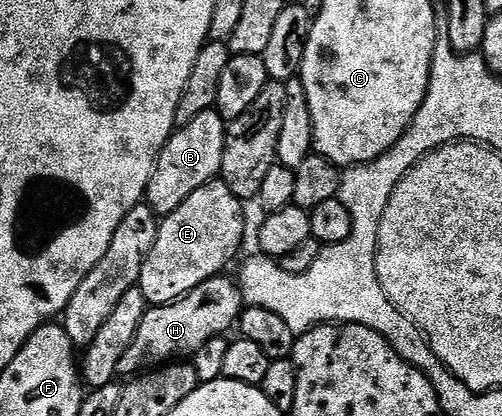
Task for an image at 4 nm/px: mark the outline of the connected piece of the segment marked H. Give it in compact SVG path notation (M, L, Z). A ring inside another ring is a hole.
M226 274L214 276L171 304L147 307L140 322L140 330L136 330L136 338L132 338L132 346L128 346L124 358L120 358L118 376L134 378L147 370L171 362L185 361L187 358L193 358L200 346L204 346L204 342L217 336L226 336L229 328L233 329L237 325L244 307L242 291L237 283L228 277Z

